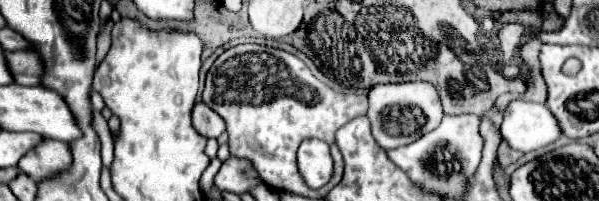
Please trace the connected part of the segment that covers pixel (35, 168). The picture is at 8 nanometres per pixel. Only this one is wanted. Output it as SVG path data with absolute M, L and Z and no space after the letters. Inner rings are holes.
M45 138L39 148L27 152L27 156L19 160L19 170L39 184L47 178L57 176L59 172L67 172L71 164L71 148L59 140Z

